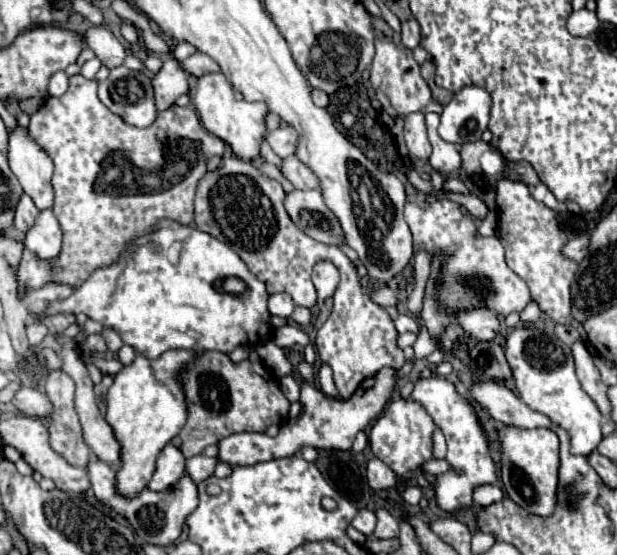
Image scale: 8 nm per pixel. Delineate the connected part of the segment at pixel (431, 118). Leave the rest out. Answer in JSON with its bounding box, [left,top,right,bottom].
[425,113,461,173]

